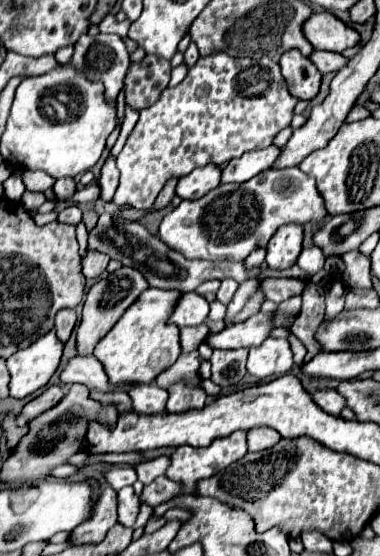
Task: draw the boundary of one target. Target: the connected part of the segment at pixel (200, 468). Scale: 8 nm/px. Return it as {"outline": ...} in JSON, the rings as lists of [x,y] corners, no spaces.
{"outline":[[[233,432],[227,438],[215,438],[211,446],[193,448],[179,446],[171,454],[171,466],[167,476],[171,480],[183,482],[183,492],[193,494],[195,482],[217,474],[217,470],[227,468],[235,460],[243,458],[247,452],[247,432]]]}

